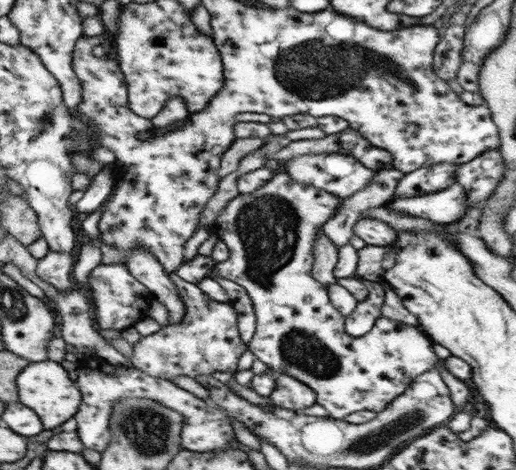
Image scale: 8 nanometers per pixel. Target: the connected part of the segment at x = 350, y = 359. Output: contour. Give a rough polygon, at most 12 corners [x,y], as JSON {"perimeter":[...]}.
{"perimeter":[[283,168],[209,227],[247,347],[329,418],[379,413],[441,362],[419,326],[361,337],[310,273],[342,198]]}

